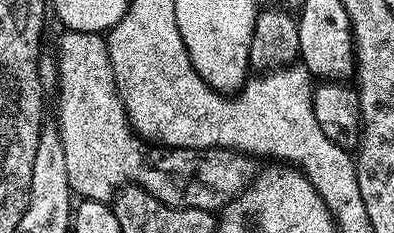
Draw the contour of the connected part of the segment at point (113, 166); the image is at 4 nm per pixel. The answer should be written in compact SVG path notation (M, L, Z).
M67 31L64 34L64 37L59 41L59 65L57 61L57 77L59 73L59 122L57 122L57 128L61 135L63 150L65 151L65 167L69 171L69 183L71 184L72 194L89 201L110 202L118 194L120 189L124 188L128 183L134 183L140 189L144 189L149 195L153 195L157 200L165 202L166 205L174 205L176 209L219 211L251 184L253 174L251 174L251 165L247 162L250 160L244 154L234 149L209 149L206 151L200 151L198 149L169 149L144 141L131 128L131 121L128 119L127 111L123 106L123 97L119 94L119 86L115 81L115 71L111 66L106 40L98 33L72 33Z

